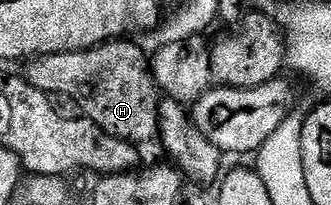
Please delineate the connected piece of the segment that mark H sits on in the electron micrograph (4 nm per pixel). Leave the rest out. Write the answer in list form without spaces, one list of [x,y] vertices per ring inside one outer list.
[[[115,39],[105,45],[95,45],[92,49],[77,49],[74,53],[53,53],[27,60],[24,65],[26,82],[45,94],[68,95],[73,102],[79,104],[79,111],[85,120],[91,121],[116,139],[142,147],[145,141],[153,142],[158,136],[160,90],[154,82],[147,50],[143,49],[141,44],[134,42],[133,45],[130,41],[133,40]]]

